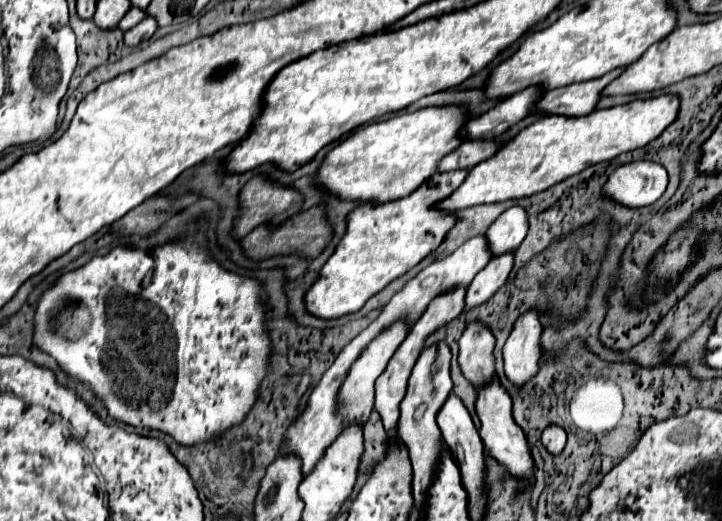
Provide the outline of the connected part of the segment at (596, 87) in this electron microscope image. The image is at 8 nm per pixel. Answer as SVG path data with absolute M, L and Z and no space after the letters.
M614 69L612 73L606 73L600 79L592 79L592 81L580 81L580 83L572 83L560 89L552 89L548 93L544 93L544 99L540 99L538 103L538 111L540 113L548 113L548 115L568 115L568 117L578 117L578 115L588 115L596 109L604 87L614 81L622 69Z

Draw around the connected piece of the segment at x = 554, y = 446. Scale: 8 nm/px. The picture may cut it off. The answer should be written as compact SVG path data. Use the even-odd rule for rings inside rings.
M548 425L542 431L542 443L550 453L560 453L566 445L566 431L560 425Z

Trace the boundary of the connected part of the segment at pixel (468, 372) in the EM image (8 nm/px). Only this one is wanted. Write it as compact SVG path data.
M468 325L460 339L458 365L462 375L474 385L484 387L496 377L496 359L494 359L494 337L486 325Z

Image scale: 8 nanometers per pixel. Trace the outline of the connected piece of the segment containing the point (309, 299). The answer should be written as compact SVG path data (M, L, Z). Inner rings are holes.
M448 171L448 173L434 173L416 193L388 201L388 203L364 203L356 207L348 215L348 229L342 237L340 245L336 247L334 255L326 261L326 265L320 271L318 281L310 287L306 293L306 309L322 319L336 319L348 313L356 313L372 295L382 291L390 281L398 279L406 271L410 271L414 265L418 265L424 257L428 257L448 235L448 231L456 225L456 217L452 213L446 213L442 209L436 209L436 203L444 201L454 193L462 181L468 177L468 171Z

